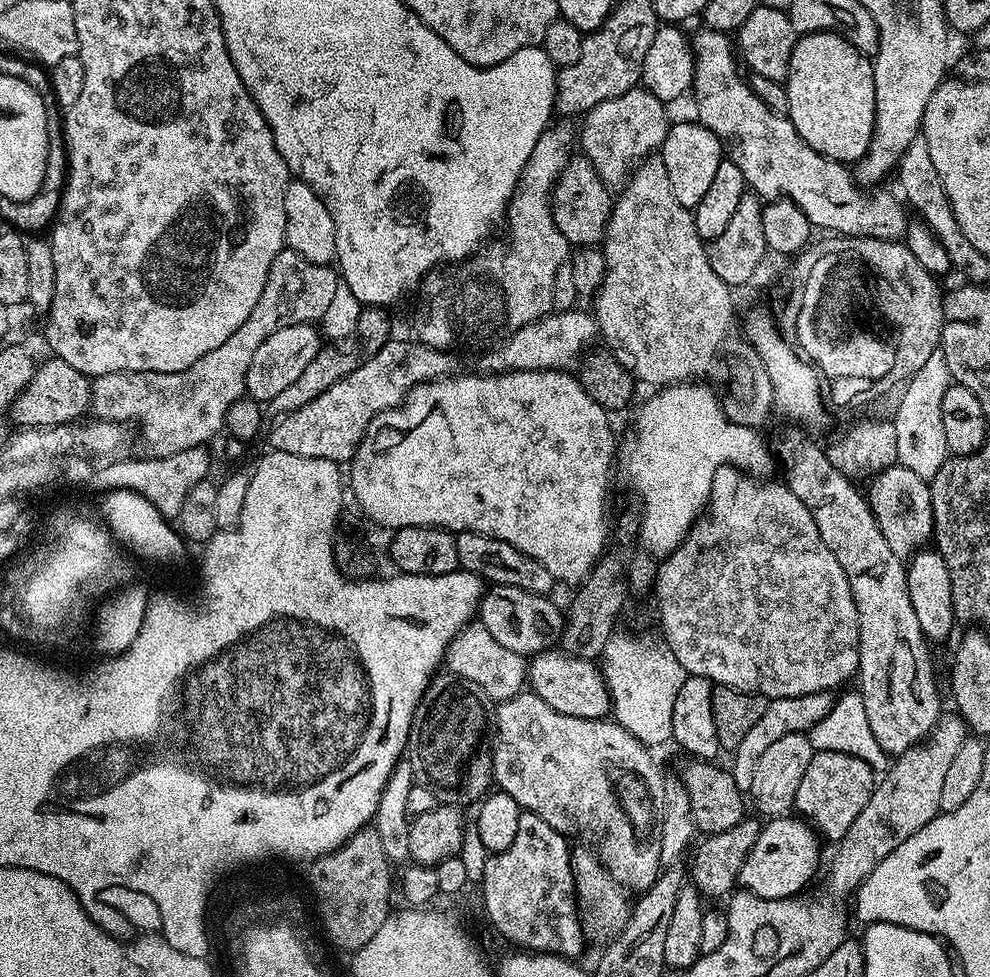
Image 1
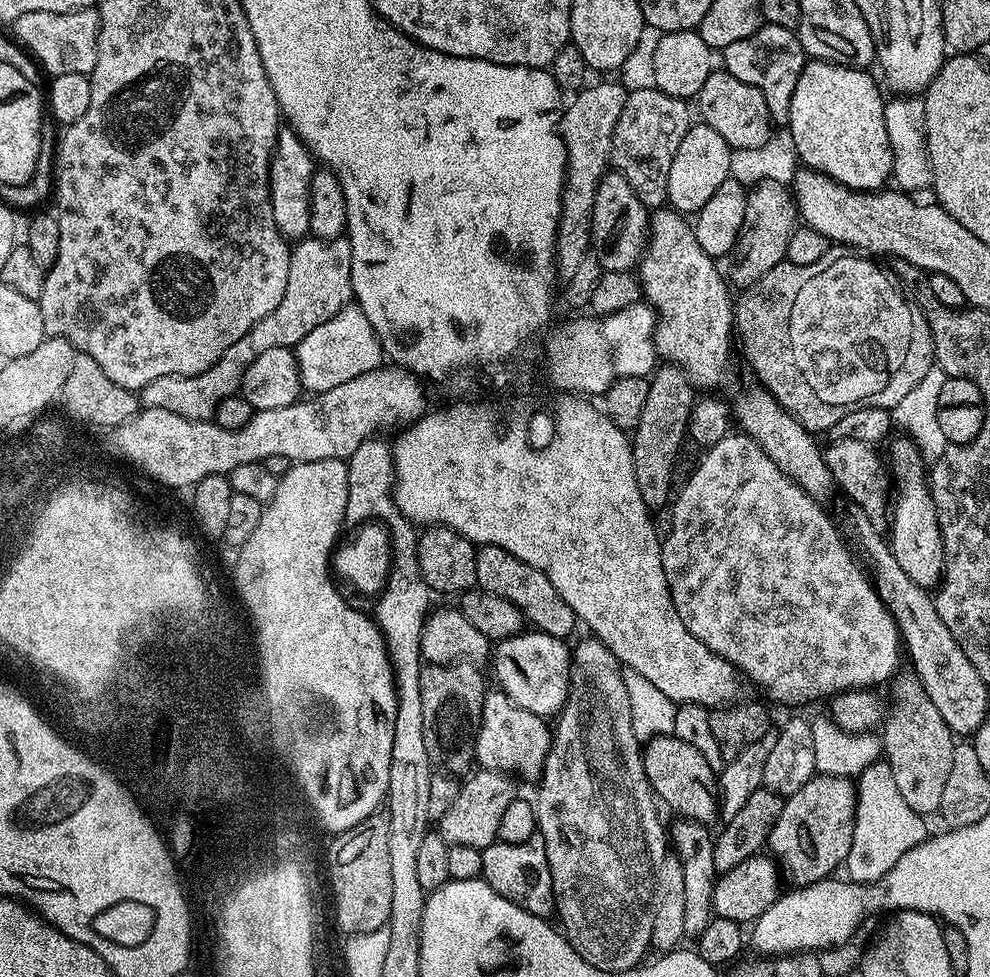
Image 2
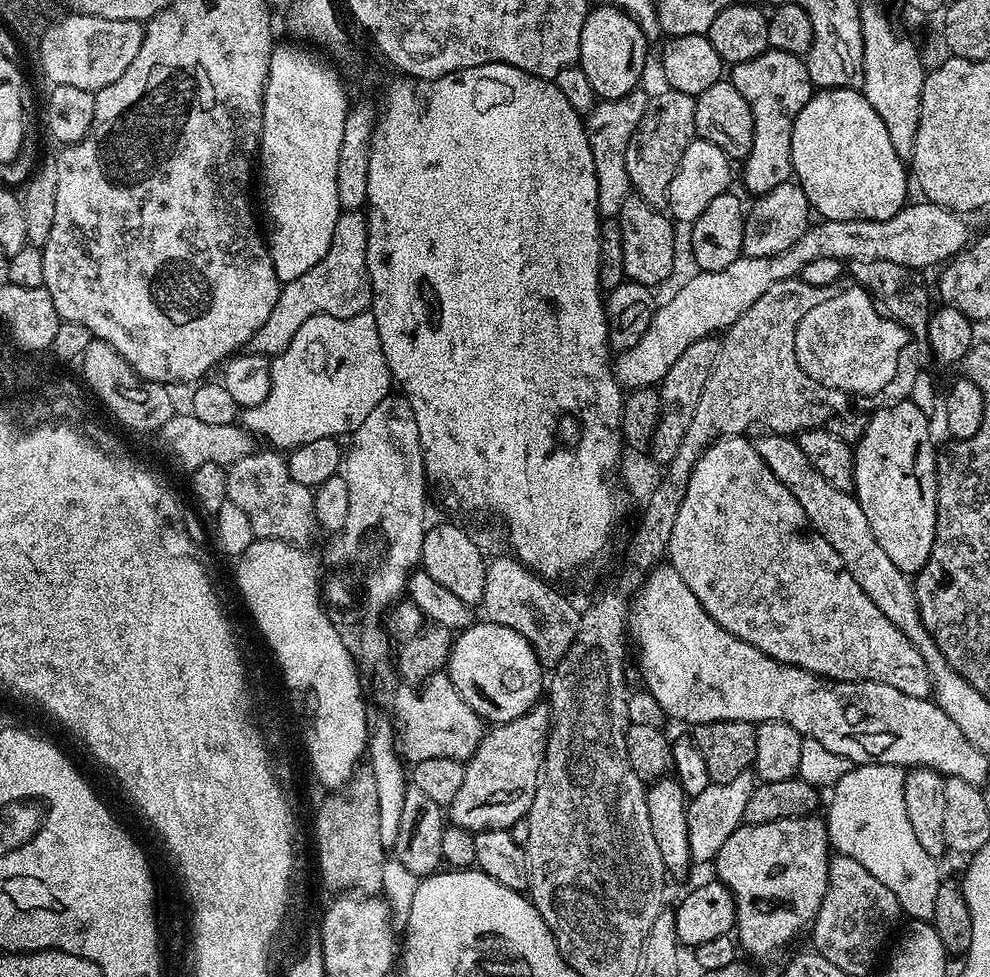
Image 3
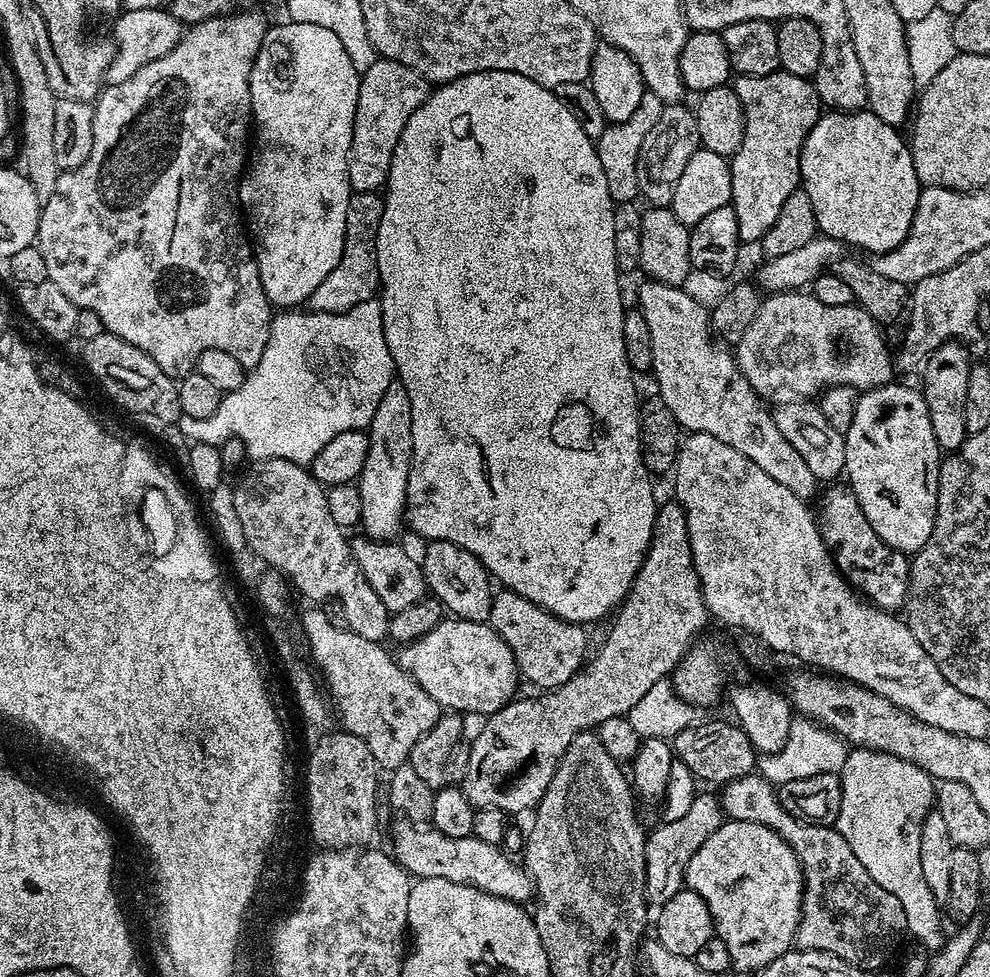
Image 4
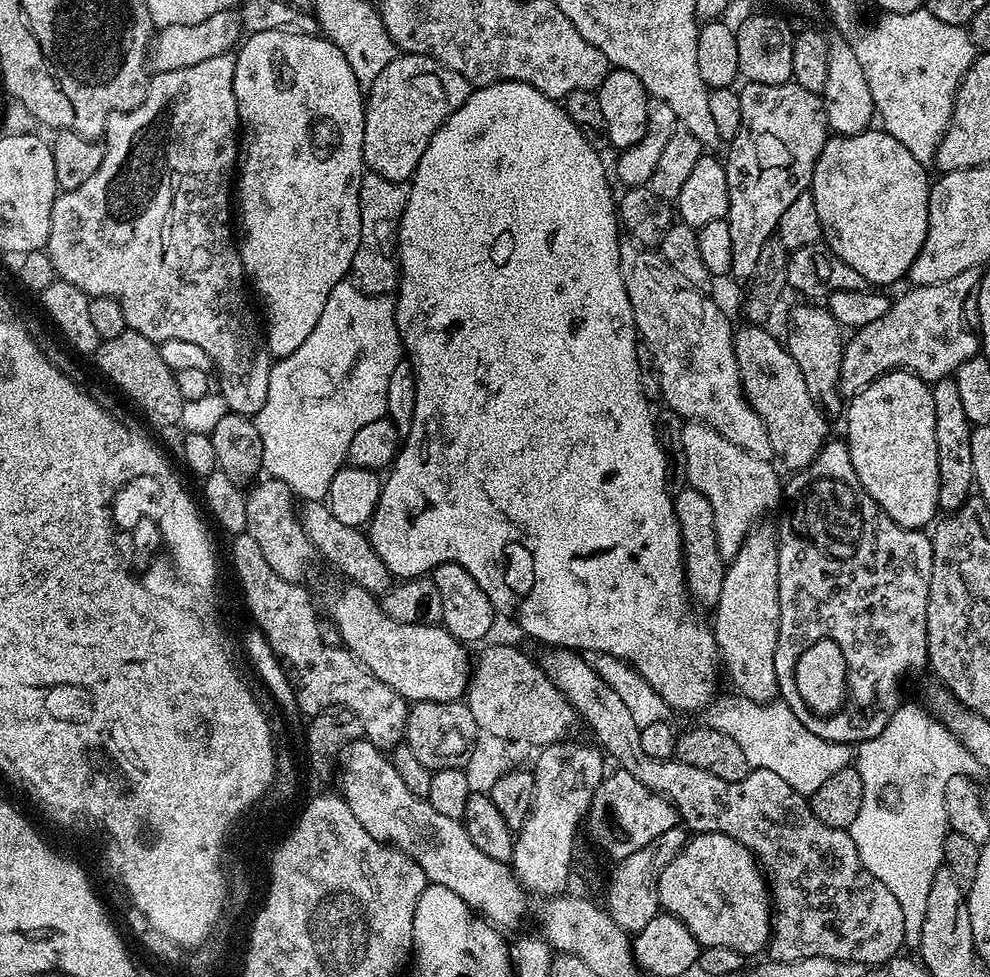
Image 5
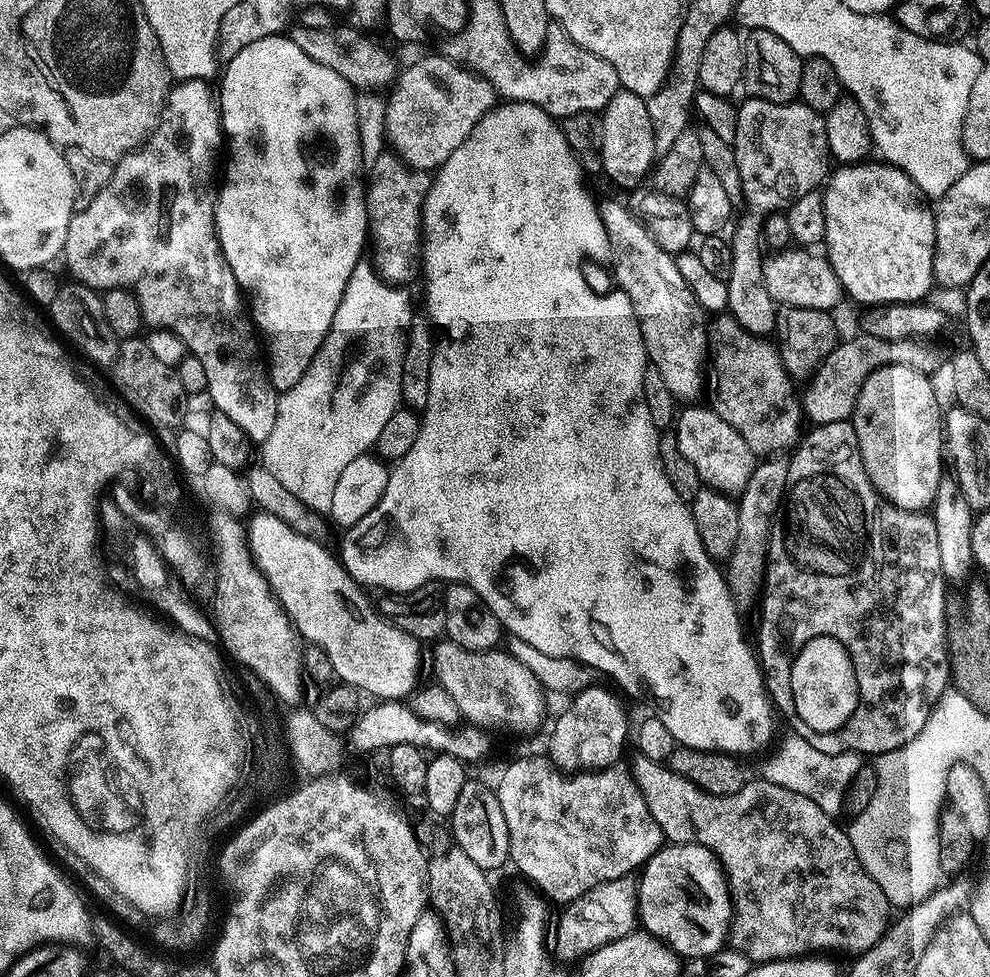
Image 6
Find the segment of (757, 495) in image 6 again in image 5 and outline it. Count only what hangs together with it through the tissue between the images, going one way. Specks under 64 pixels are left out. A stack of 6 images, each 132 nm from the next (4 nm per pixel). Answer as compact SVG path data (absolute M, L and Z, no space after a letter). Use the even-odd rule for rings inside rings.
M757 531L749 532L738 554L725 567L722 594L714 609L716 621L710 624L723 671L724 668L728 671L736 687L733 689L759 704L775 701L780 691L774 670L774 652L780 633L779 585L778 548L773 537L771 540Z

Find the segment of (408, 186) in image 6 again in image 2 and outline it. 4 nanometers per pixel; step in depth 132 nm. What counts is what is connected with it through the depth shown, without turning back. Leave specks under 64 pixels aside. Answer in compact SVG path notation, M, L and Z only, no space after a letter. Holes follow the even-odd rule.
M347 235L334 236L330 240L305 238L290 251L290 270L286 278L286 294L282 294L282 300L278 302L278 306L274 306L274 310L270 310L270 314L266 314L250 331L242 334L242 338L238 338L238 342L234 342L234 346L230 346L230 350L226 350L222 354L222 358L218 358L218 362L214 362L214 366L202 370L202 374L191 376L191 382L187 376L154 378L154 382L150 382L142 389L143 403L150 408L170 410L170 414L178 414L182 418L211 421L215 417L220 396L234 396L239 393L240 380L246 374L250 362L254 362L254 358L258 358L258 354L266 354L266 350L274 348L295 349L300 340L306 338L306 334L310 334L310 330L314 330L314 326L334 318L334 314L338 314L343 308L349 307L353 300L352 279L350 278L350 242ZM219 372L220 390L218 392L220 396L214 394L207 400L208 388L204 383L211 376L218 375Z

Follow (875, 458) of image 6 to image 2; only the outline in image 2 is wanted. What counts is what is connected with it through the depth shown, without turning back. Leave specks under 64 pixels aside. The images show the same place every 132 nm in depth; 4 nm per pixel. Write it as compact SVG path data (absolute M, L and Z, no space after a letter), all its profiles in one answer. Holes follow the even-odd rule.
M893 439L887 445L886 467L894 485L894 499L890 504L892 533L887 533L886 539L892 546L894 558L898 558L898 566L902 566L910 582L932 590L944 579L944 543L940 523L932 501L932 489L926 479L926 463L913 440L901 439Z

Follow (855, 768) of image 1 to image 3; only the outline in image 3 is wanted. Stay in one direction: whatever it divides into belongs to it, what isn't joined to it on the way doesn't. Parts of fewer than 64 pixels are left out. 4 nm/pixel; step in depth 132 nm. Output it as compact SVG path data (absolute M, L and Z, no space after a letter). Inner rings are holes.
M819 815L791 816L771 820L765 824L741 824L726 838L722 850L718 850L714 867L720 883L728 887L736 899L736 926L734 935L739 947L744 948L756 960L764 960L784 948L800 931L807 929L816 918L828 885L828 861L830 845L828 826Z

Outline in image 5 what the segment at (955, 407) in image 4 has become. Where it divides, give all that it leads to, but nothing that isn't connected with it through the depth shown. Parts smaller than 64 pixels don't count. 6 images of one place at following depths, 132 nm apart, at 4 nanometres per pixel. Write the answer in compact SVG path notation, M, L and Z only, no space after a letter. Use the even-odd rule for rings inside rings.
M945 378L931 385L934 398L934 442L938 450L938 478L940 479L939 507L951 514L964 504L973 487L972 430L974 425L966 418L955 379Z

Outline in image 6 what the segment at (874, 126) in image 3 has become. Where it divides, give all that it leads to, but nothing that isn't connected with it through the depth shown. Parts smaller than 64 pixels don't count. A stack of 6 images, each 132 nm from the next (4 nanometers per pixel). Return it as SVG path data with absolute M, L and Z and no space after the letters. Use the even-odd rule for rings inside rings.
M861 162L859 164L846 164L837 167L827 177L826 187L823 189L824 197L824 243L828 248L826 259L832 265L838 282L844 287L849 297L853 296L863 306L883 306L885 304L914 304L925 299L924 296L931 288L934 288L932 270L934 268L934 250L936 249L936 217L929 201L922 195L920 188L900 168L895 168L887 162L872 164L873 162Z

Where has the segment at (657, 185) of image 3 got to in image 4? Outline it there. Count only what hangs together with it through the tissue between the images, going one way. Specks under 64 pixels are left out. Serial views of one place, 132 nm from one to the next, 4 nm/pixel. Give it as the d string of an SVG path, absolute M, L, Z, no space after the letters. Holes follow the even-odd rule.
M668 102L665 103L662 114L658 114L658 123L654 126L654 130L650 130L650 134L646 134L646 142L642 142L642 150L638 150L638 190L640 196L643 199L648 199L647 202L651 207L654 208L667 208L671 205L672 199L674 198L674 186L678 186L678 178L682 178L682 170L686 170L686 162L690 162L690 158L694 158L694 154L698 149L702 147L700 143L700 135L698 134L698 122L696 121L696 113L691 107L688 108L684 105L684 102Z

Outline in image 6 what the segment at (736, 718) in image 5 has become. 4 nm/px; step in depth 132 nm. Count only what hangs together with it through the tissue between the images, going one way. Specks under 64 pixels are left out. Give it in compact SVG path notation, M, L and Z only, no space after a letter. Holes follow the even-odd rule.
M787 734L780 740L780 745L772 752L772 757L764 764L763 779L774 782L778 786L782 786L786 790L794 790L794 794L802 794L806 798L810 798L817 804L822 811L827 812L829 816L839 817L839 812L846 802L846 793L853 780L856 779L858 770L862 767L862 756L859 752L844 752L840 756L834 754L826 754L822 750L814 750L814 746L810 746L810 742L806 742L806 738L802 738L798 734Z

